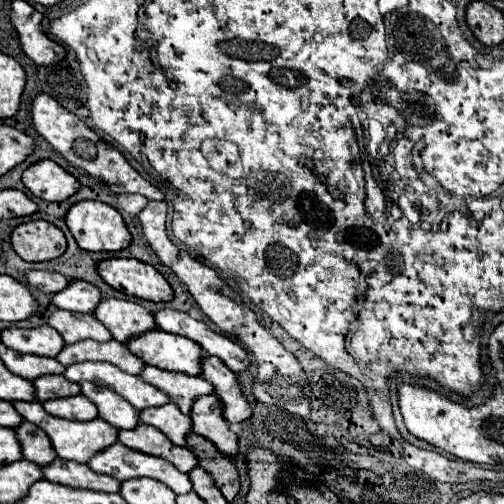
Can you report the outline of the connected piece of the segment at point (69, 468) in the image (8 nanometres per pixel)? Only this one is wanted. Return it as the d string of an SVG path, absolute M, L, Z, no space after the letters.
M56 458L52 464L44 466L44 478L54 484L64 484L72 488L120 492L120 480L106 474L96 474L86 464L76 464L62 458Z

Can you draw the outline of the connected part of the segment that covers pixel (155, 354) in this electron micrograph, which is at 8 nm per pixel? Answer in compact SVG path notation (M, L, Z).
M150 330L138 338L126 342L134 354L146 364L158 366L170 372L184 372L190 376L200 376L200 358L204 358L202 348L184 336L176 336L164 330Z

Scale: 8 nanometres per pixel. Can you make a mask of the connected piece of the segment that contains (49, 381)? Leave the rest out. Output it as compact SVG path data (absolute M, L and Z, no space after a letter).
M44 376L34 380L36 386L36 400L46 402L50 398L62 398L62 396L76 396L80 394L80 384L66 380L64 376Z

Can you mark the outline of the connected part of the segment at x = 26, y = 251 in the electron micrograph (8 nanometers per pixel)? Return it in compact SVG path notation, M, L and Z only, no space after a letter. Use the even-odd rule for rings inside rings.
M30 220L12 232L12 248L26 262L46 262L64 254L66 236L46 220Z

